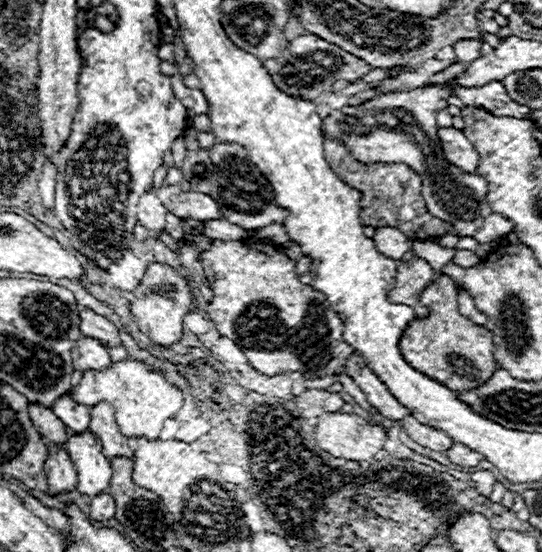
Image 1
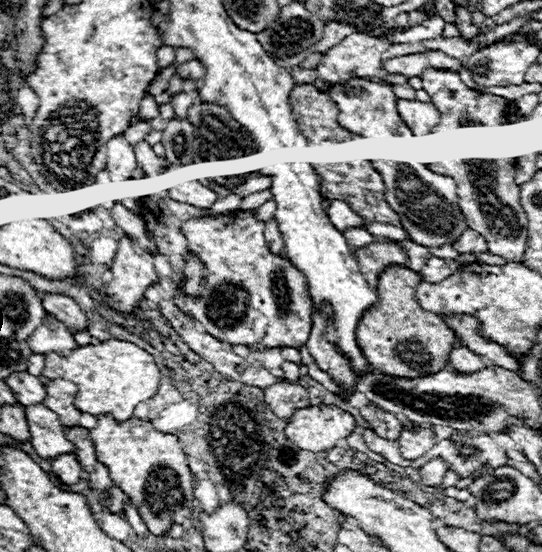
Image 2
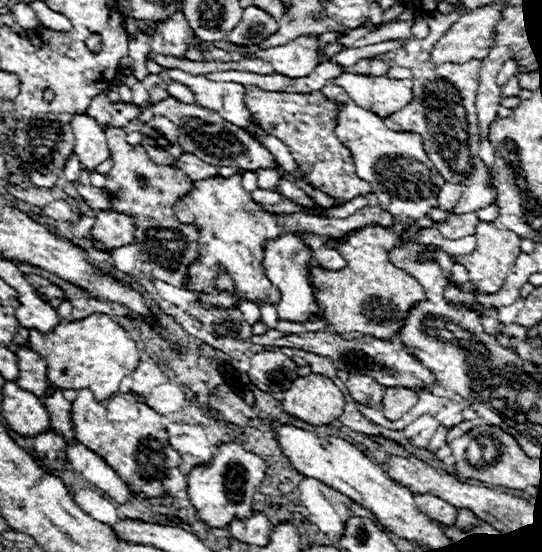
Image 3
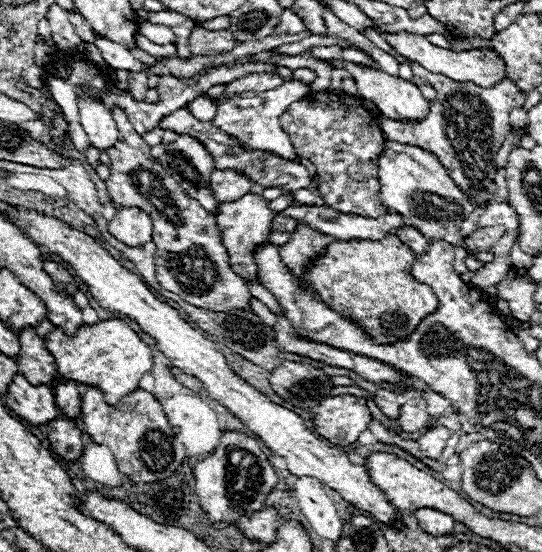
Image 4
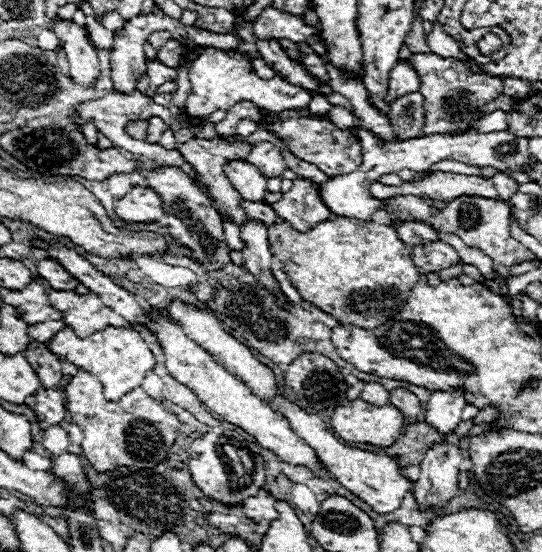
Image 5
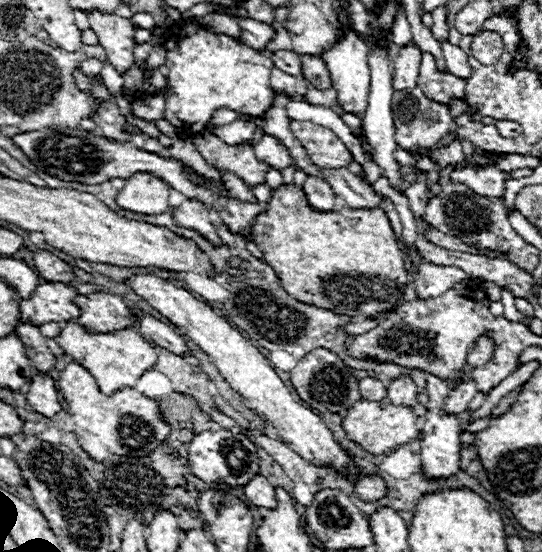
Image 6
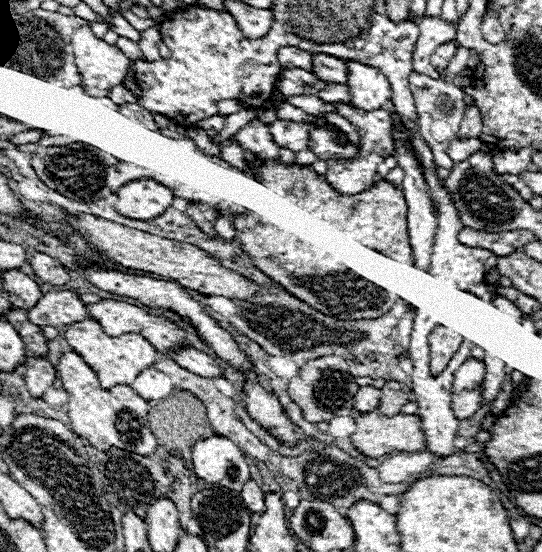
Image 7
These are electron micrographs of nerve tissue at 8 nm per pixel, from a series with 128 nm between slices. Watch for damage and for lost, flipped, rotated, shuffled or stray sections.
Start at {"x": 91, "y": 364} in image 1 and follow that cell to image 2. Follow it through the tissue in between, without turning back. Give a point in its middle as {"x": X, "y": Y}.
{"x": 53, "y": 337}

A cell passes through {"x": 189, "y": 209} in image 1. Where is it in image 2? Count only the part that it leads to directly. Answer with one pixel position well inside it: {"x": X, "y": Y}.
{"x": 188, "y": 190}

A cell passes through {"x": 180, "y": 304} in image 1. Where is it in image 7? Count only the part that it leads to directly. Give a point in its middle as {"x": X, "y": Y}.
{"x": 144, "y": 200}

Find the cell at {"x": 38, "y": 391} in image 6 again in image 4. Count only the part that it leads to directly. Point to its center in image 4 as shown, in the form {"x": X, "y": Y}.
{"x": 67, "y": 439}

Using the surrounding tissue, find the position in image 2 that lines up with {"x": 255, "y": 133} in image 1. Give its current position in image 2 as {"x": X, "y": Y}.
{"x": 237, "y": 96}

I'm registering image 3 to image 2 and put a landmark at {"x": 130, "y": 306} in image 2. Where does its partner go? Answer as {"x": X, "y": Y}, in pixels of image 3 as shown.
{"x": 105, "y": 283}

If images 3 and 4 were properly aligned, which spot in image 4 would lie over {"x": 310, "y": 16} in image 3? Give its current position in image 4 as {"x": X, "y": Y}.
{"x": 348, "y": 16}

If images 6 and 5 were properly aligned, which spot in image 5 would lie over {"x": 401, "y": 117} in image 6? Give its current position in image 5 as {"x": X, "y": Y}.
{"x": 401, "y": 117}

